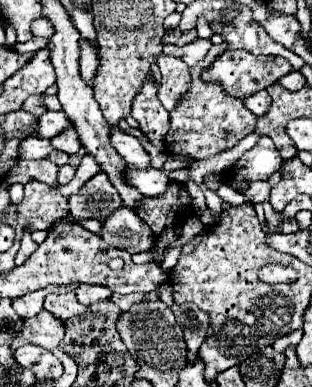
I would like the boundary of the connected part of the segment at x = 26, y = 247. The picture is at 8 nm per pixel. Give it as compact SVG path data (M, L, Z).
M24 229L24 235L22 235L22 241L20 241L20 251L16 255L16 265L22 265L34 251L36 251L36 243L30 239L30 231Z

